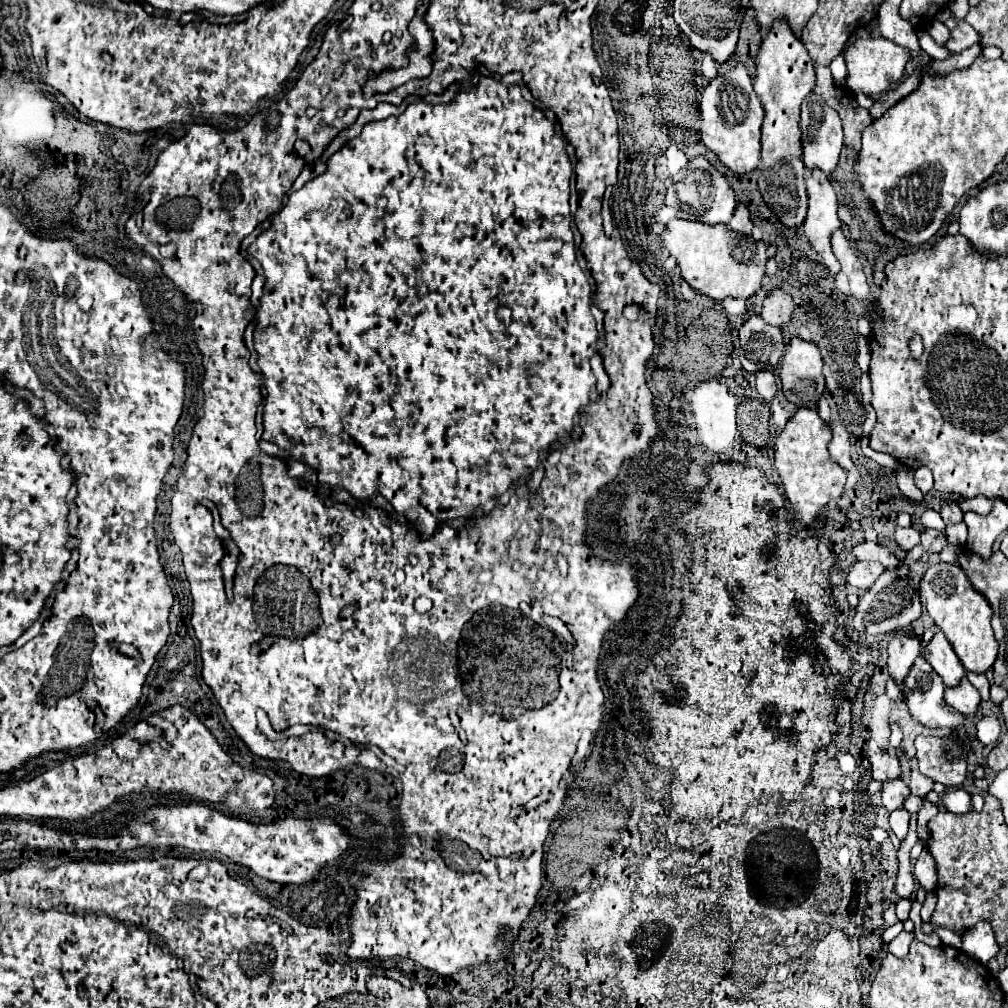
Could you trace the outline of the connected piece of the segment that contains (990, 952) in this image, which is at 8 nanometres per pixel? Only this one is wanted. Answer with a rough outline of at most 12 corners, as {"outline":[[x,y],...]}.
{"outline":[[980,922],[962,936],[962,950],[986,964],[1000,950],[992,926]]}

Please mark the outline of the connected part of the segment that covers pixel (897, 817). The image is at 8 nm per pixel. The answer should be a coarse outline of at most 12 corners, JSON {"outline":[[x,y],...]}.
{"outline":[[904,808],[890,814],[890,828],[898,840],[908,834],[910,814]]}

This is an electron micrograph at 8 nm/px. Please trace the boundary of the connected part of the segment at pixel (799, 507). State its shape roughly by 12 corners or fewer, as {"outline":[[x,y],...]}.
{"outline":[[800,408],[774,444],[774,468],[802,524],[840,498],[832,432]]}

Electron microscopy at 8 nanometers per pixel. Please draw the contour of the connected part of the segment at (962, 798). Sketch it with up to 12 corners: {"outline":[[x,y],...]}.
{"outline":[[948,790],[942,804],[948,812],[970,812],[966,790]]}

